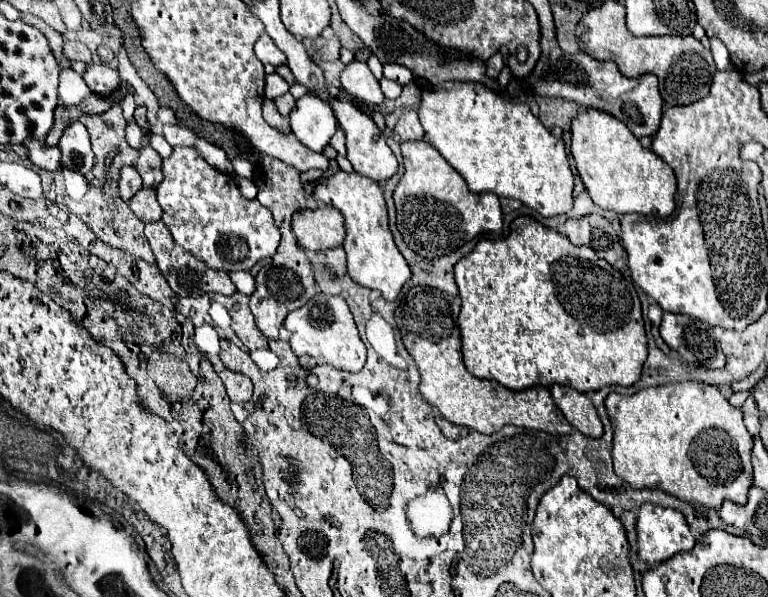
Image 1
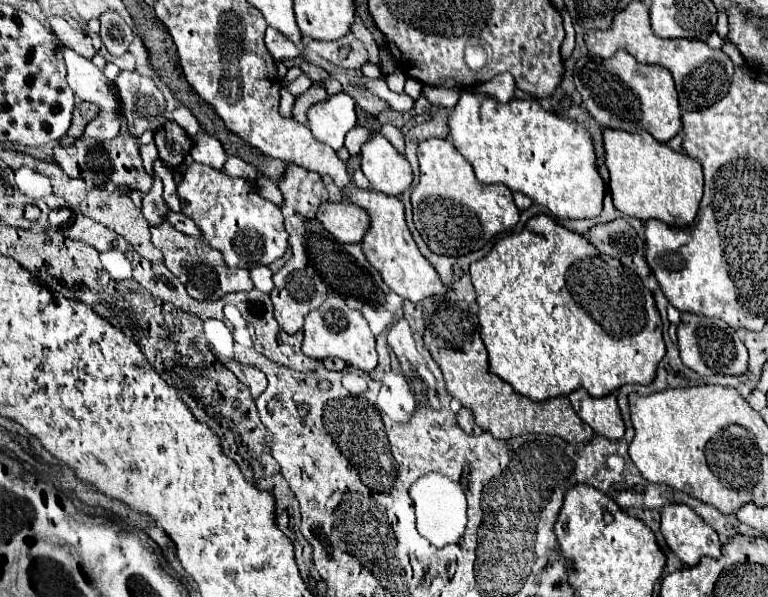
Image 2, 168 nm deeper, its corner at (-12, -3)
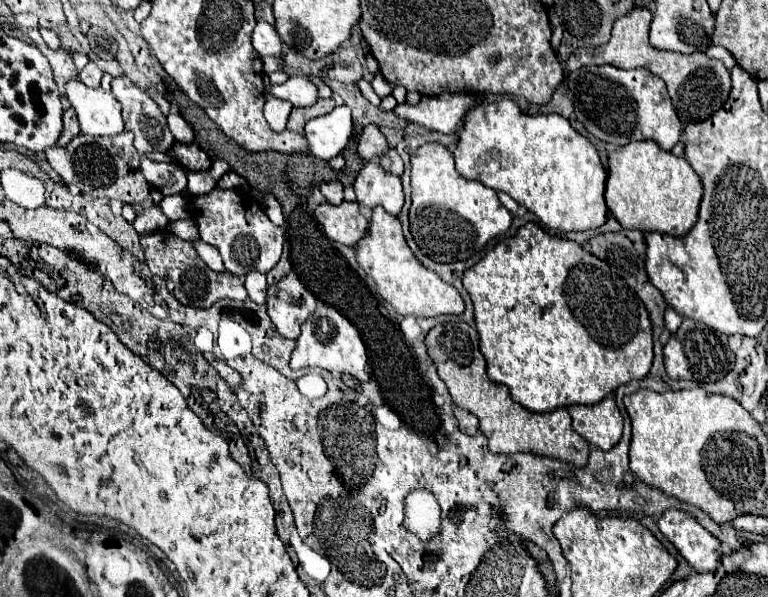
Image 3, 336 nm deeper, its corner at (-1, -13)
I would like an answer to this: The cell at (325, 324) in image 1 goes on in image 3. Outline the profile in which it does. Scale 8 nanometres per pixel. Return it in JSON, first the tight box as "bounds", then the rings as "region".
{"bounds":[291,303,369,383],"region":[[[321,303],[313,311],[313,315],[303,323],[301,335],[297,339],[297,347],[291,355],[293,369],[303,369],[303,367],[321,367],[333,373],[349,373],[357,377],[361,383],[369,379],[369,369],[367,369],[367,351],[365,345],[359,337],[359,331],[333,307]]]}

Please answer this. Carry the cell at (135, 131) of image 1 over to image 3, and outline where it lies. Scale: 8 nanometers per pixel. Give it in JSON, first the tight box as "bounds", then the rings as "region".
{"bounds":[141,157,187,193],"region":[[[147,157],[141,159],[141,171],[145,179],[161,193],[181,193],[187,187],[187,175],[183,169],[169,163],[155,163]]]}

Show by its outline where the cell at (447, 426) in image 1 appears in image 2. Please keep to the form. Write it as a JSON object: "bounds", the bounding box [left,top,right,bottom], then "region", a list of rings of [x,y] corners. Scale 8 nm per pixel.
{"bounds":[456,409,476,435],"region":[[[460,409],[458,413],[456,413],[456,419],[458,419],[458,425],[468,433],[468,435],[472,435],[474,433],[474,429],[476,429],[476,423],[474,423],[474,419],[472,419],[472,413],[468,411],[468,409]]]}

